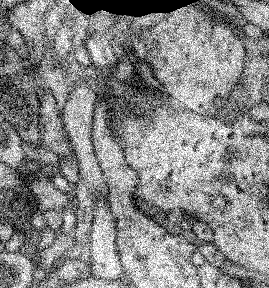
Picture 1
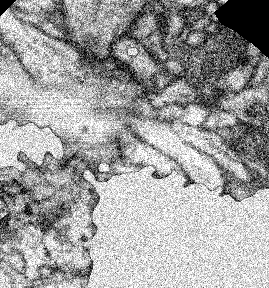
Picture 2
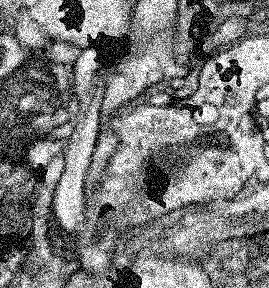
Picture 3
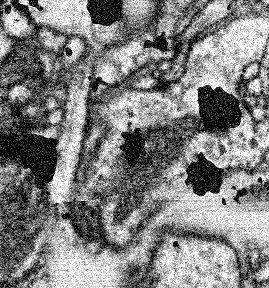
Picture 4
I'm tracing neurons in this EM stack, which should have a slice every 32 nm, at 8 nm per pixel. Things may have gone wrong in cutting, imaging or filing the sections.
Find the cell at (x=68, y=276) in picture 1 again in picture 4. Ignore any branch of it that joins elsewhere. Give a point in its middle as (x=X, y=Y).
(x=54, y=40)

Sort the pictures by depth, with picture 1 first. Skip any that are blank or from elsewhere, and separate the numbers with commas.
1, 2, 3, 4

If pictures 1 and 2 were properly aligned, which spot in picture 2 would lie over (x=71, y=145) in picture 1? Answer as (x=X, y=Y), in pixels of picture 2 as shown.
(x=194, y=148)

